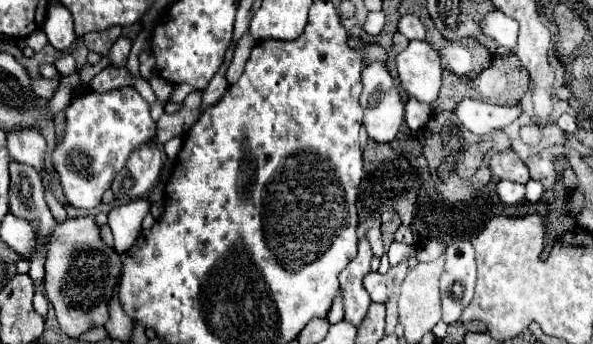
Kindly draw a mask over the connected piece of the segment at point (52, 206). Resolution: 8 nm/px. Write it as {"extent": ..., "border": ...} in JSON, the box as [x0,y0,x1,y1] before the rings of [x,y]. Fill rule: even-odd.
{"extent":[40,169,67,223],"border":[[[43,169],[40,172],[40,175],[42,177],[42,183],[45,189],[44,194],[46,203],[52,215],[54,216],[54,221],[56,221],[56,223],[63,222],[64,220],[67,219],[66,209],[57,199],[55,199],[54,195],[48,190],[47,182],[45,180],[46,172],[47,172],[46,169]]]}

